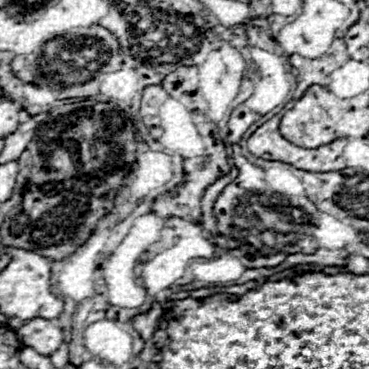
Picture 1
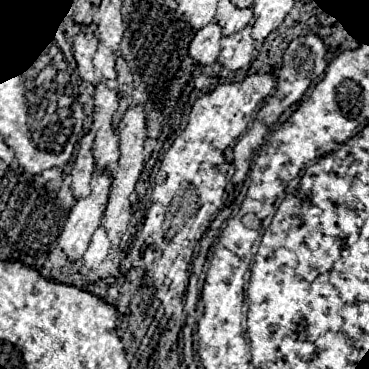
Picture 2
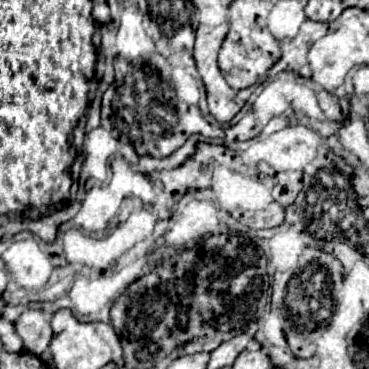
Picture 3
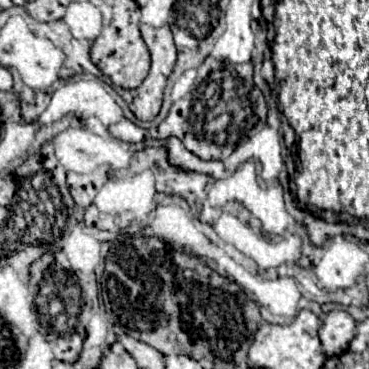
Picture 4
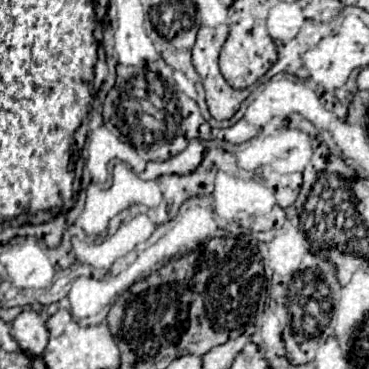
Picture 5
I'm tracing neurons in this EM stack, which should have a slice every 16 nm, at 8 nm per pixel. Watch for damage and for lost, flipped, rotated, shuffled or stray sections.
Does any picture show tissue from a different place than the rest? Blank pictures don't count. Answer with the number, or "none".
2

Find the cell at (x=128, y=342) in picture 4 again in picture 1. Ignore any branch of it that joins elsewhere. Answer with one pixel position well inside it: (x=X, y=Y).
(x=13, y=145)

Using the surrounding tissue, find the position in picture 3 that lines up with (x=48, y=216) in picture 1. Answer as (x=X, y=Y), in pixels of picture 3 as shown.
(x=154, y=321)

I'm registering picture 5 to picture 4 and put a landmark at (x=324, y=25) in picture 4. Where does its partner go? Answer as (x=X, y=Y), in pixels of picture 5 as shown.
(x=44, y=25)

